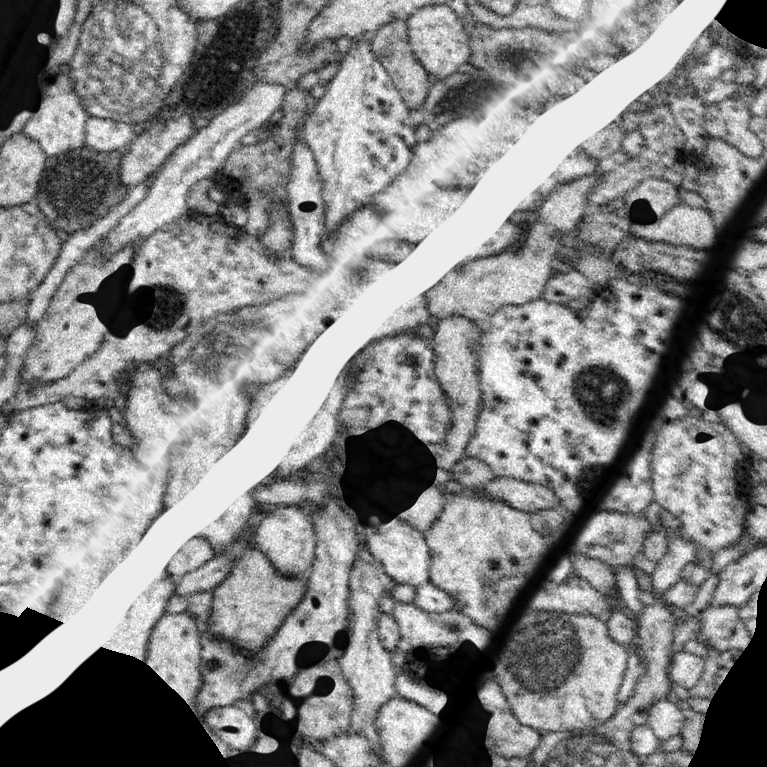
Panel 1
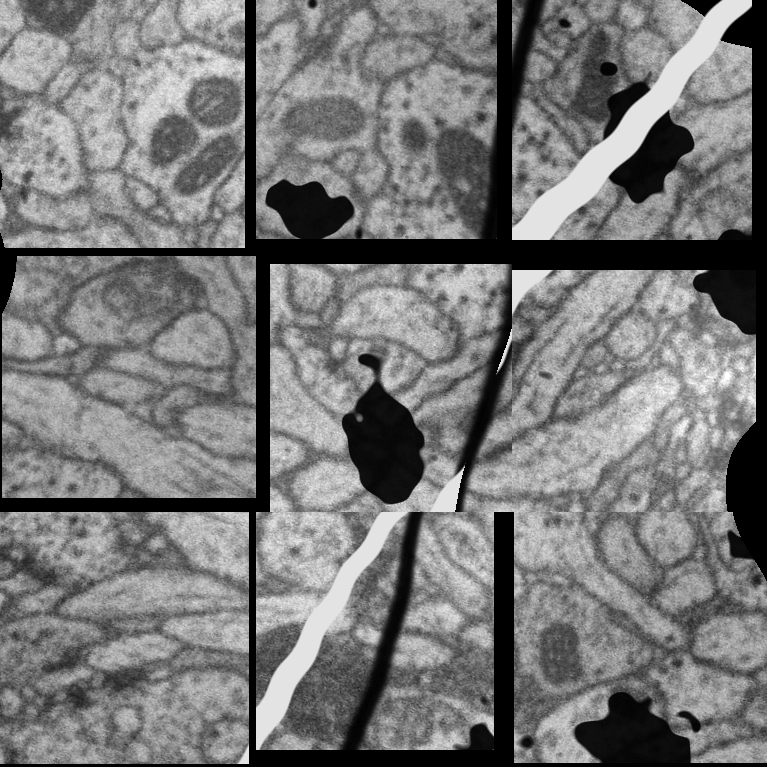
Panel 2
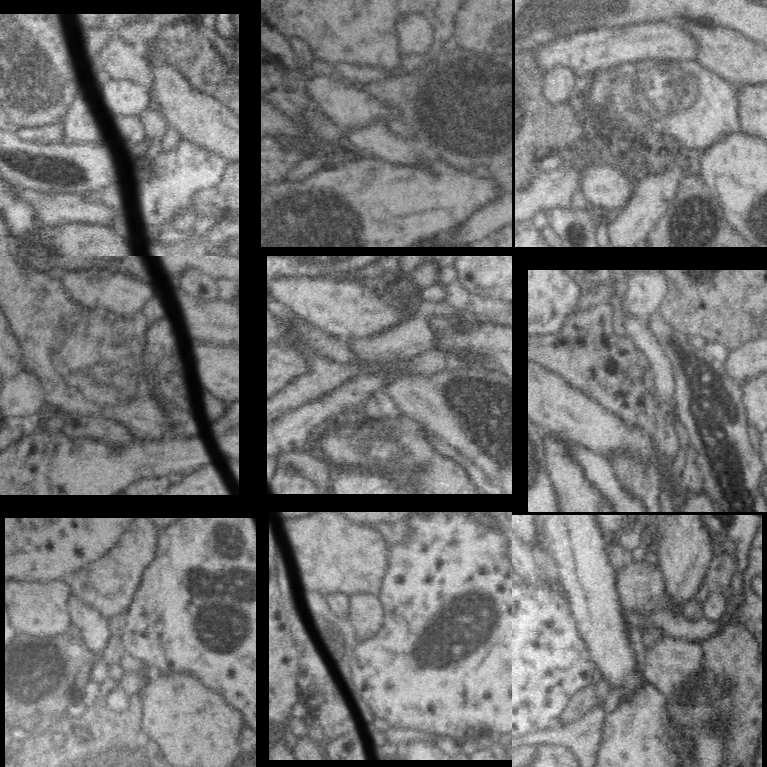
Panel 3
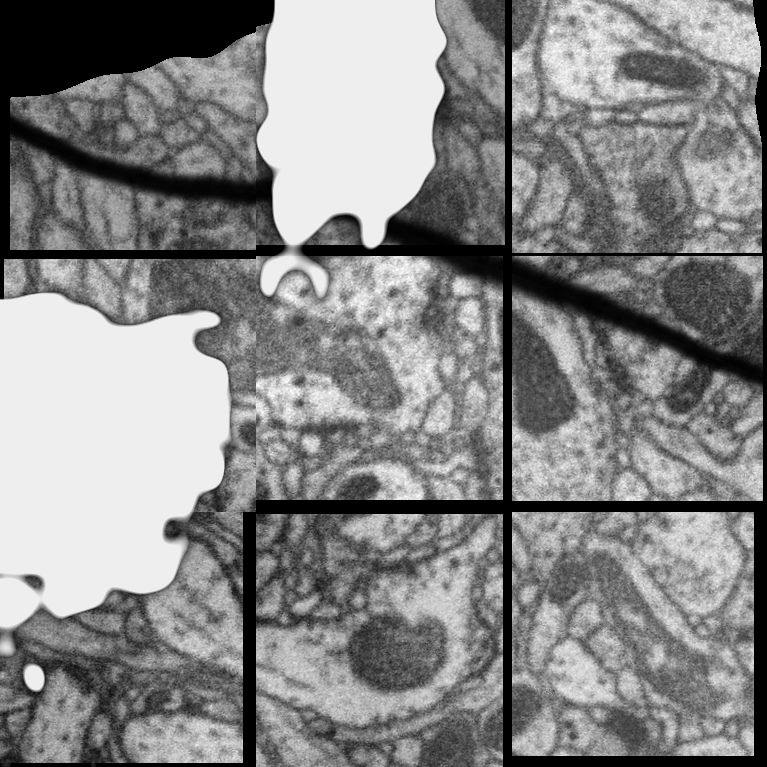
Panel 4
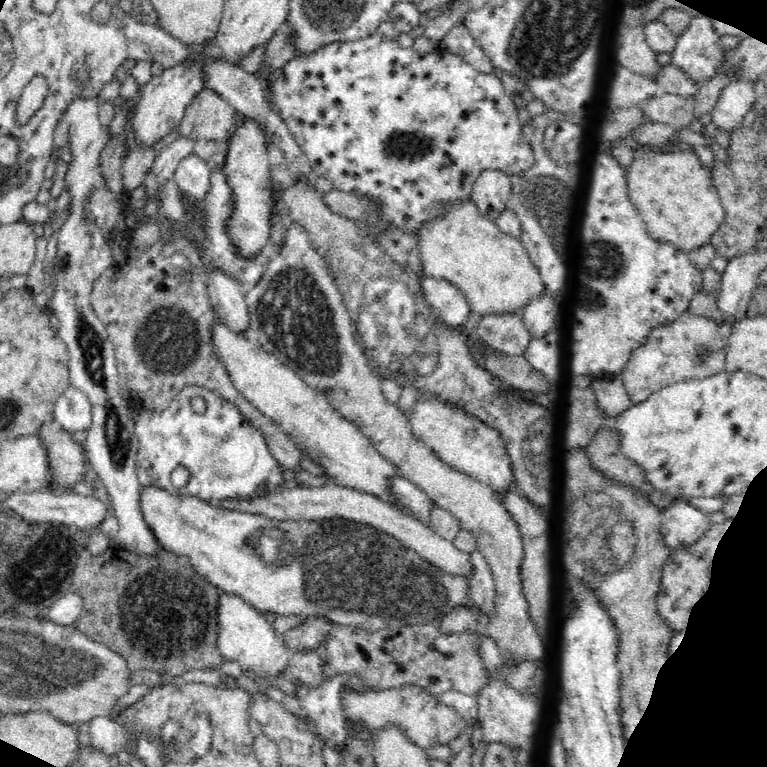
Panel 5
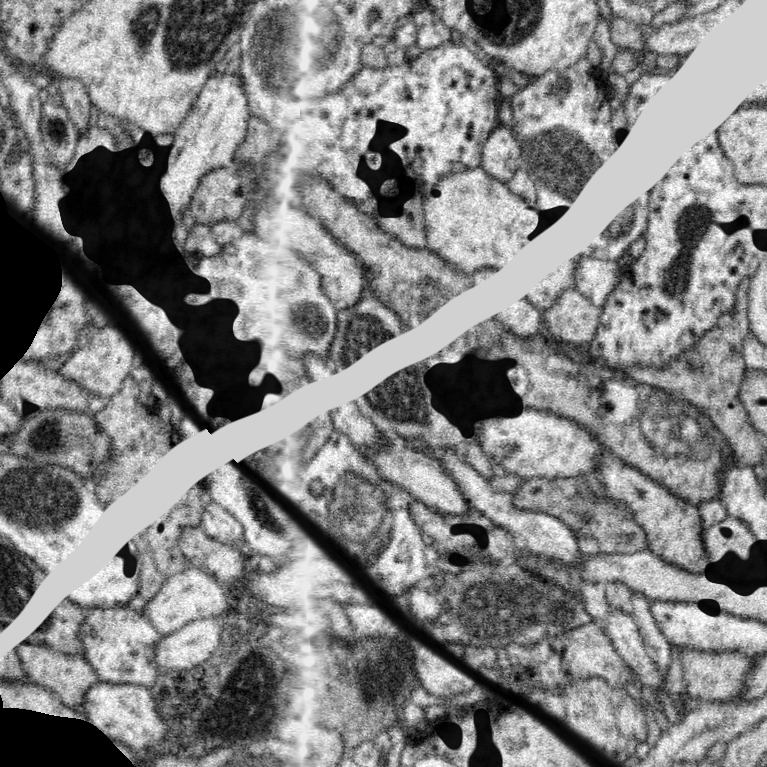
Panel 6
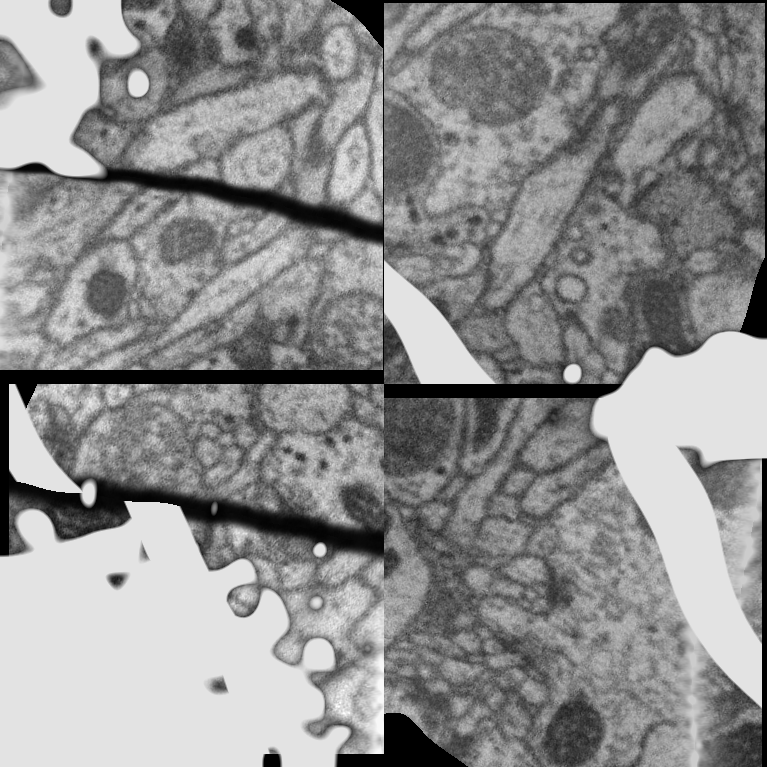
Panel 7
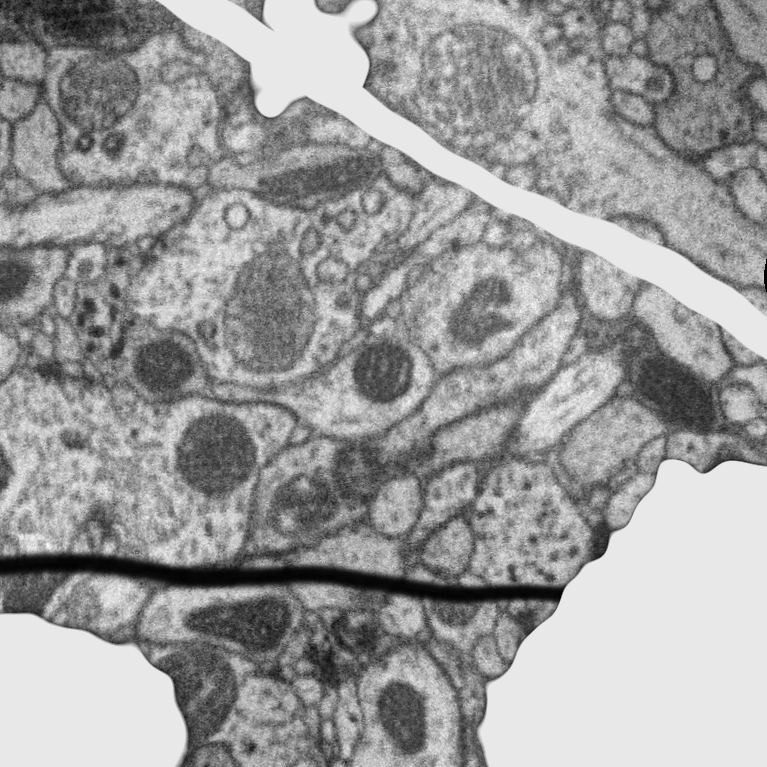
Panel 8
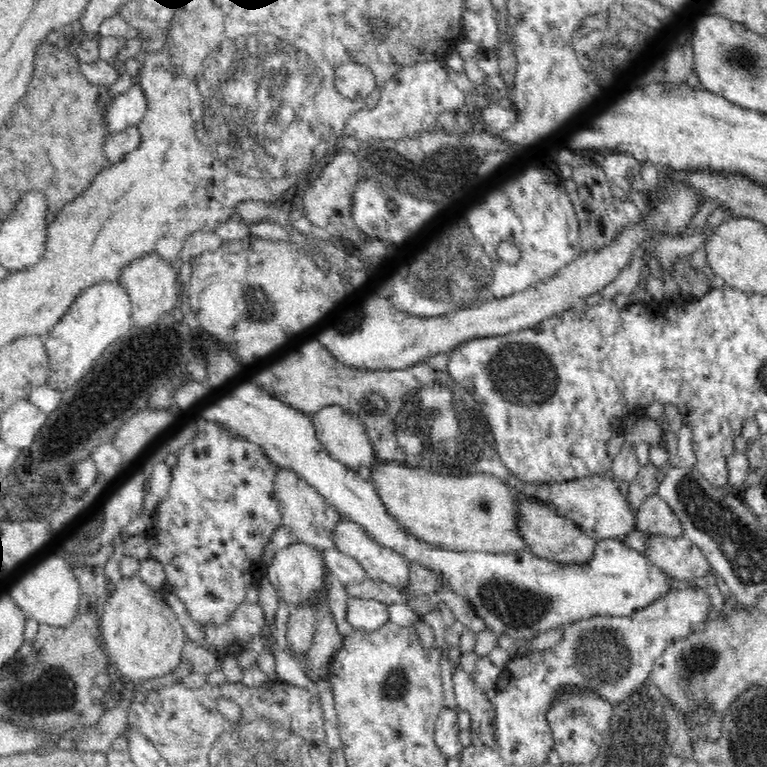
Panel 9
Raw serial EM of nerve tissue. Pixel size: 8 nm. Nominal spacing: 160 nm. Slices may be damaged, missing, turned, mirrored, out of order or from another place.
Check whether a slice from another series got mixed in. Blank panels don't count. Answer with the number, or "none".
4

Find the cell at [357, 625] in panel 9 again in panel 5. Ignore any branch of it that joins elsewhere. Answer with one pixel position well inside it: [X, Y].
[490, 193]

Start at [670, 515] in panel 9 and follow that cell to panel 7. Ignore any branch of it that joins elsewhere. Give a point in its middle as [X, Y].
[498, 538]

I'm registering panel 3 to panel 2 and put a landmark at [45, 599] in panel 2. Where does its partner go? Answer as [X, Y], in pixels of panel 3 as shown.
[177, 123]

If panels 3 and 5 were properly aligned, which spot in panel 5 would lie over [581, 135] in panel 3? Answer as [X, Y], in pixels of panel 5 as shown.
[79, 538]

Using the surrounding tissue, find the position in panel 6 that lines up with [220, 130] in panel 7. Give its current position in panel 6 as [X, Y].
[745, 508]

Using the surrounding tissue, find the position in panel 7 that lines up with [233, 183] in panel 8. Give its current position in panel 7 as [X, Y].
[587, 159]

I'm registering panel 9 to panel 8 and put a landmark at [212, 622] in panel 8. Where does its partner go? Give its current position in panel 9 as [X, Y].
[567, 595]

